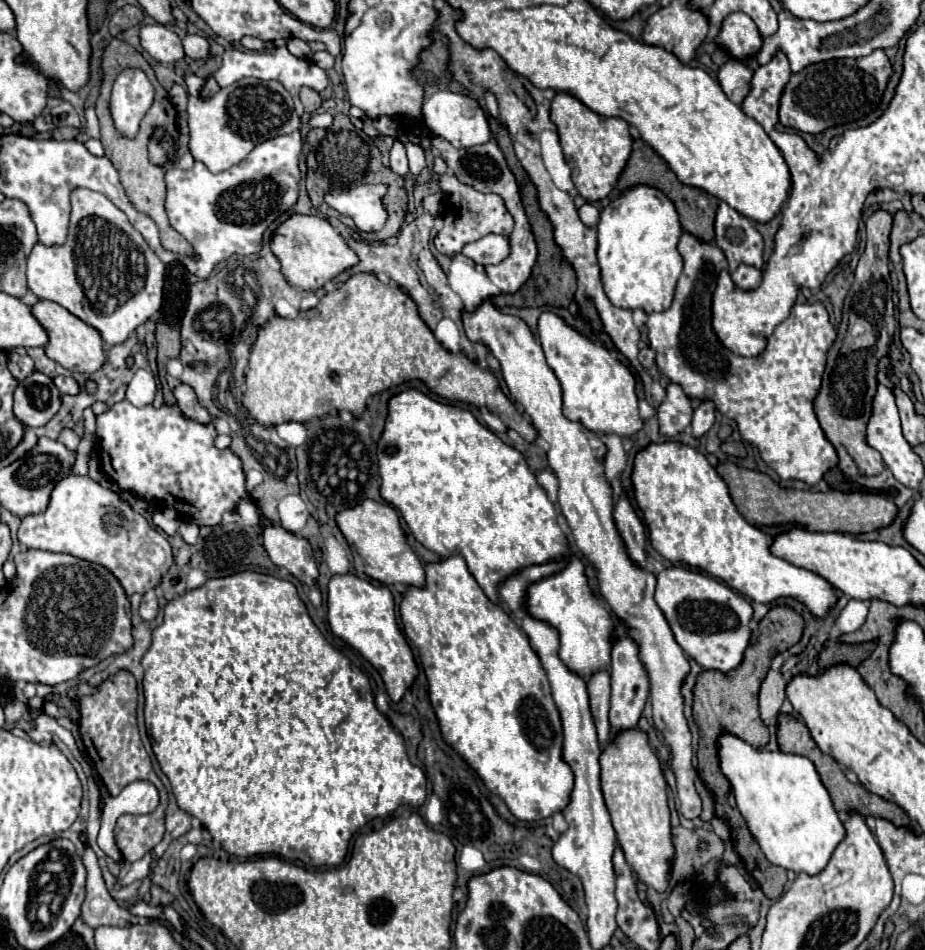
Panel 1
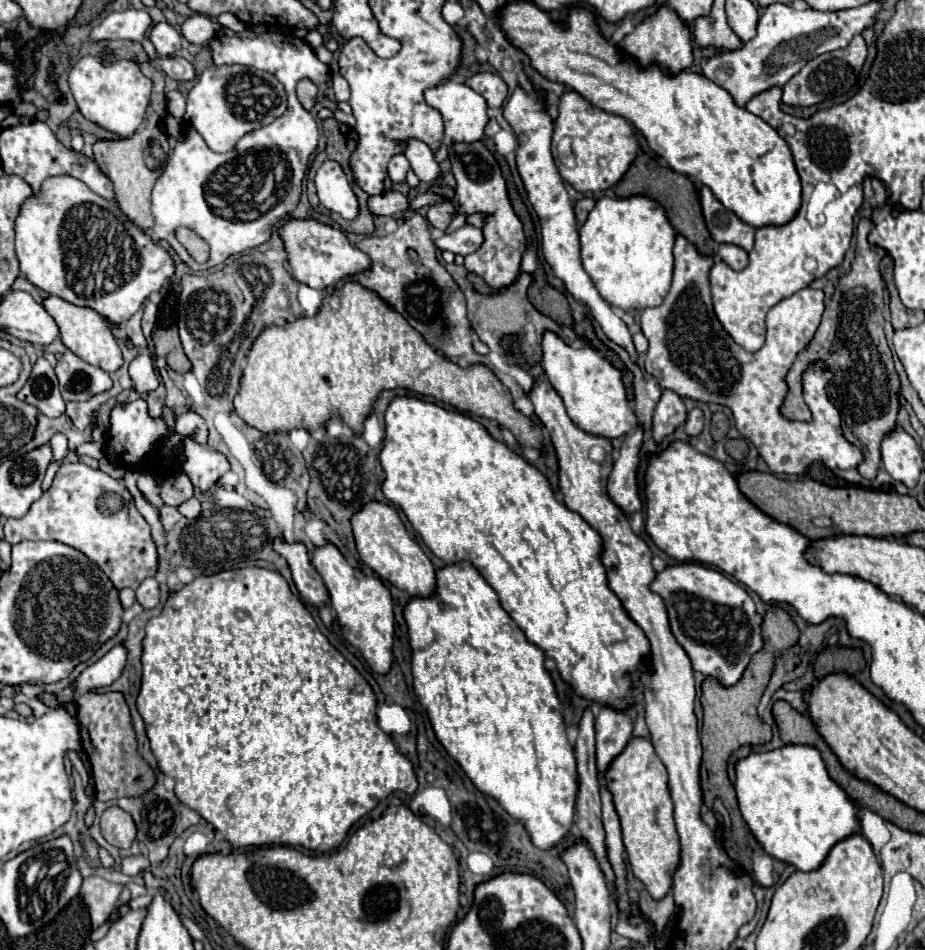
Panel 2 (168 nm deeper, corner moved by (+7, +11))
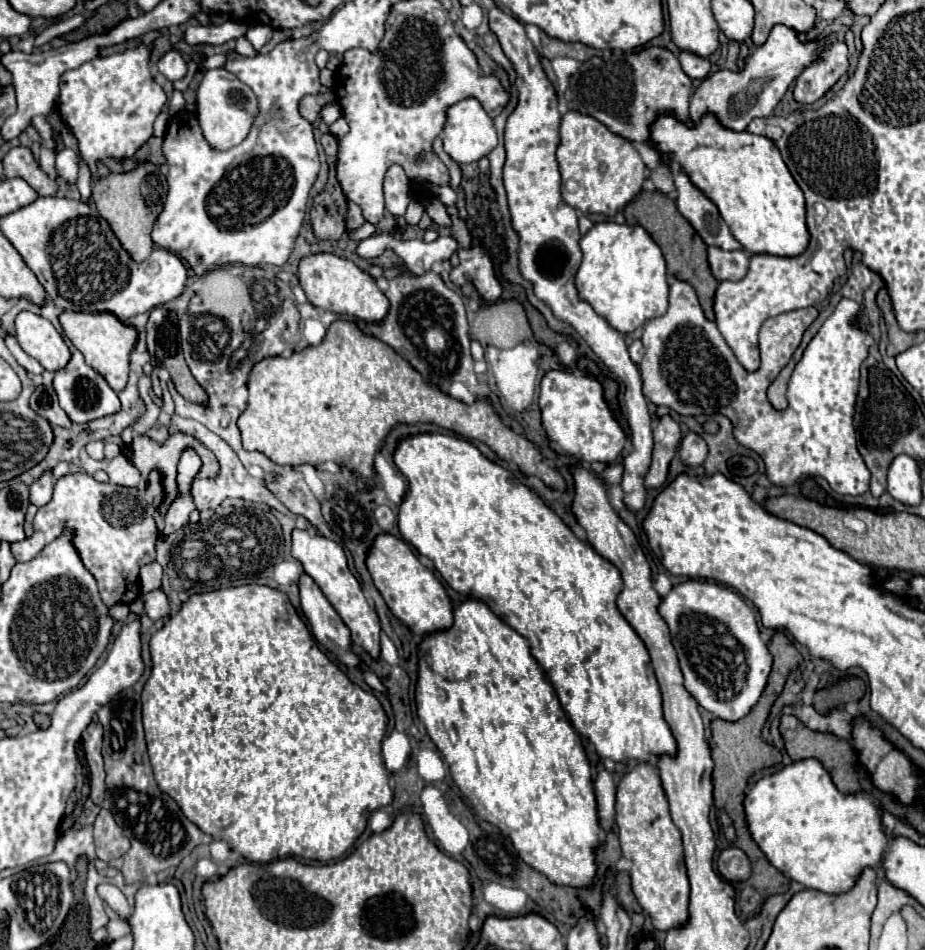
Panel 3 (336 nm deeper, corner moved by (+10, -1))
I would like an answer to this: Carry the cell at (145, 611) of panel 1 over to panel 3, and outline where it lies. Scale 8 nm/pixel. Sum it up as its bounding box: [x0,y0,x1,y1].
[142,590,170,620]

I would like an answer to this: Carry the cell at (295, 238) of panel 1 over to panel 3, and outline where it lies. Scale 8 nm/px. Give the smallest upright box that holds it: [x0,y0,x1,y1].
[298,254,390,322]

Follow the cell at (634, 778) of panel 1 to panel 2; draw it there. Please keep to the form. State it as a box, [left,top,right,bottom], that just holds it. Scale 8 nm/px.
[605,736,679,900]

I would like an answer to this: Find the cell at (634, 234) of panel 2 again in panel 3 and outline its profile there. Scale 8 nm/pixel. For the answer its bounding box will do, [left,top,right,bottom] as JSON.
[574,222,666,334]

